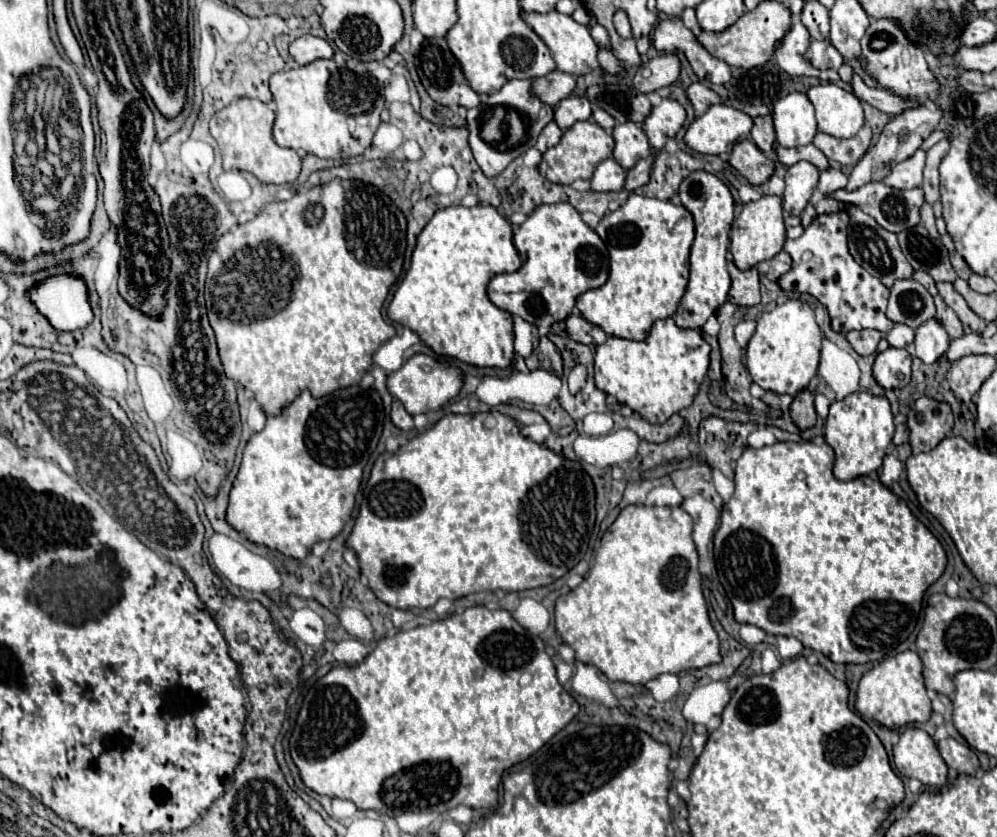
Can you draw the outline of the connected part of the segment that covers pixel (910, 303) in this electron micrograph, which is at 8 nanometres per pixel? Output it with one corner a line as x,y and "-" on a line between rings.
897,279
891,287
887,317
893,323
917,329
927,319
935,317
935,305
929,291
913,279

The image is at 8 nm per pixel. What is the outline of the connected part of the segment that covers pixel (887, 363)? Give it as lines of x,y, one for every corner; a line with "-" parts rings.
889,347
883,353
877,353
873,365
873,377
885,389
901,389
911,381
911,355
907,349

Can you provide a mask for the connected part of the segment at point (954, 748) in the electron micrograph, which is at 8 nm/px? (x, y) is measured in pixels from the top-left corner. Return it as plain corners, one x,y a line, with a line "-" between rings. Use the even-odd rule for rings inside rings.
951,737
939,741
937,745
939,745
939,753
941,753
943,761
949,767
953,767
953,769
957,769
961,773
967,773
967,775
975,775
975,771
979,769
979,759
971,751
971,747
961,745
959,741
955,741

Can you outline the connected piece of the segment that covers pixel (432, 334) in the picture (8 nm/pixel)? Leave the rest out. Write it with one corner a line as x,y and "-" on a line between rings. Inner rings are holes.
485,203
475,207
451,205
437,211
421,231
411,267
393,293
387,307
387,317
413,329
437,355
449,355
477,367
509,367
513,361
513,317
489,301
487,283
497,273
513,273
519,267
521,257
513,245
513,229
505,215
501,215
493,205

